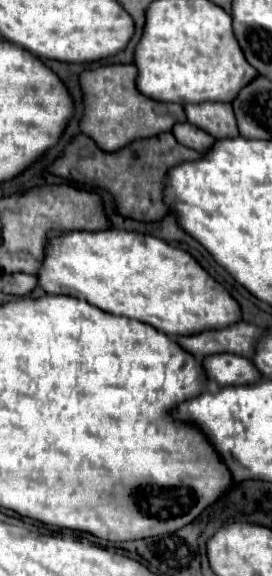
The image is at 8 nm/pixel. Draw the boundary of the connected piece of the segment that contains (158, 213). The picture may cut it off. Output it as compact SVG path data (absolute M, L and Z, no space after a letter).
M170 132L156 134L150 138L140 138L136 142L130 142L130 146L124 146L124 150L116 152L102 152L90 138L74 136L70 144L64 148L64 152L48 166L48 170L76 184L90 184L94 188L108 190L114 196L118 214L126 218L154 222L160 220L164 214L168 214L168 208L162 202L166 170L180 162L196 160L198 156L200 154L196 150L178 144Z

